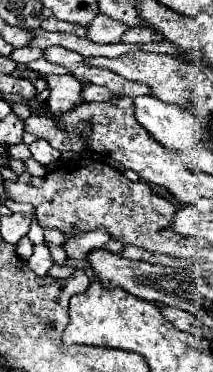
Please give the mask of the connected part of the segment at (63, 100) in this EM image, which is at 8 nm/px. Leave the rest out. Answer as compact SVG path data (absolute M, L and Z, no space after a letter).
M44 74L44 80L48 82L48 106L50 106L50 116L56 118L60 112L68 112L68 108L74 108L76 104L82 104L80 100L80 82L72 74L56 76L56 74Z

